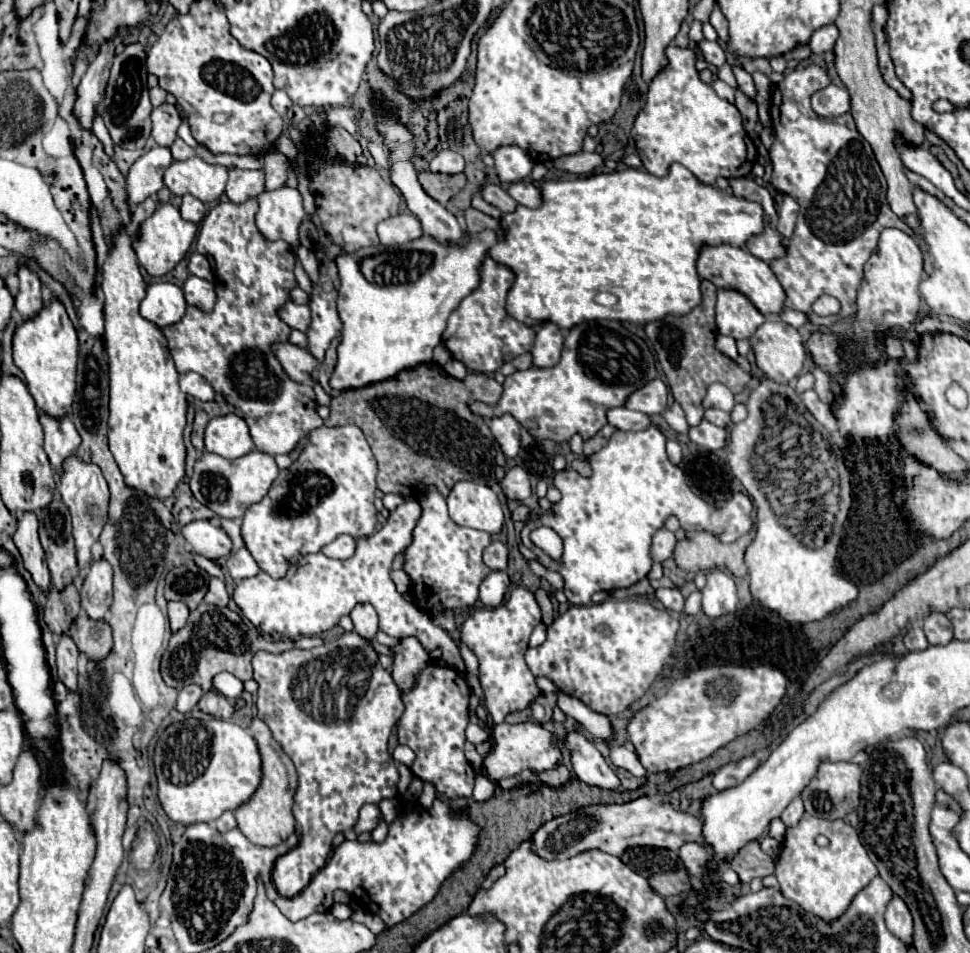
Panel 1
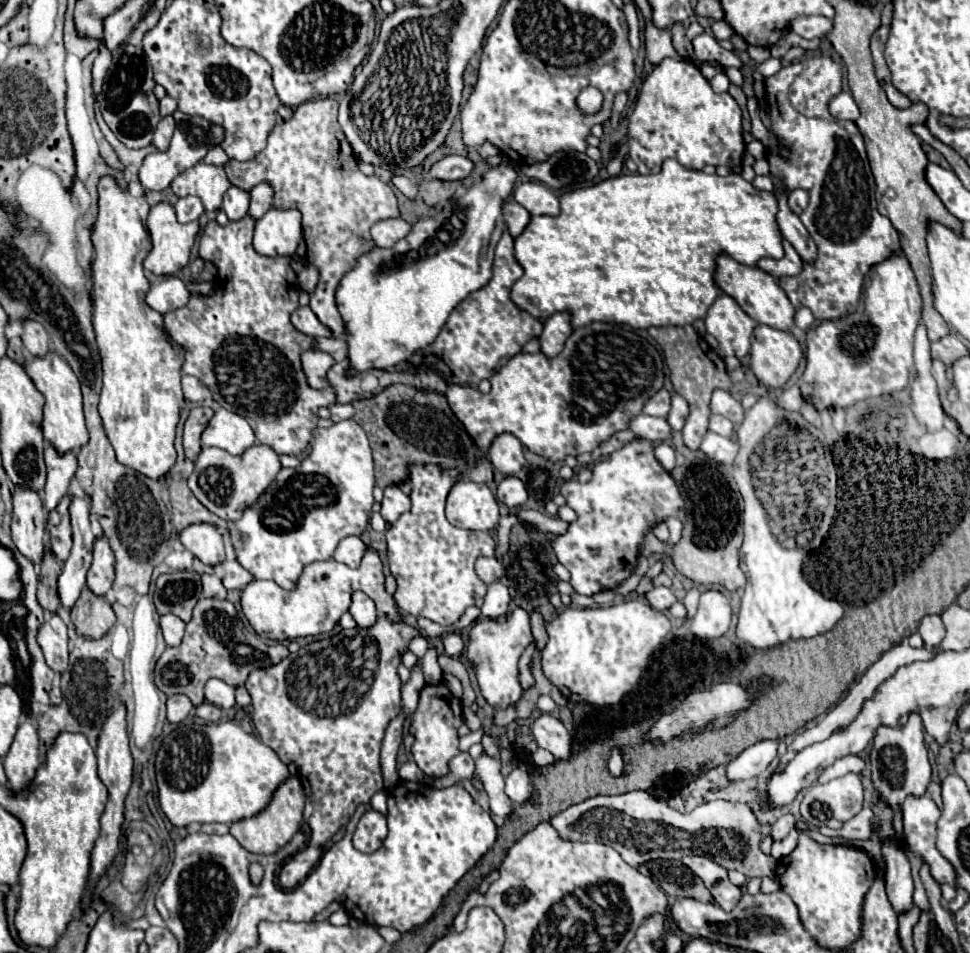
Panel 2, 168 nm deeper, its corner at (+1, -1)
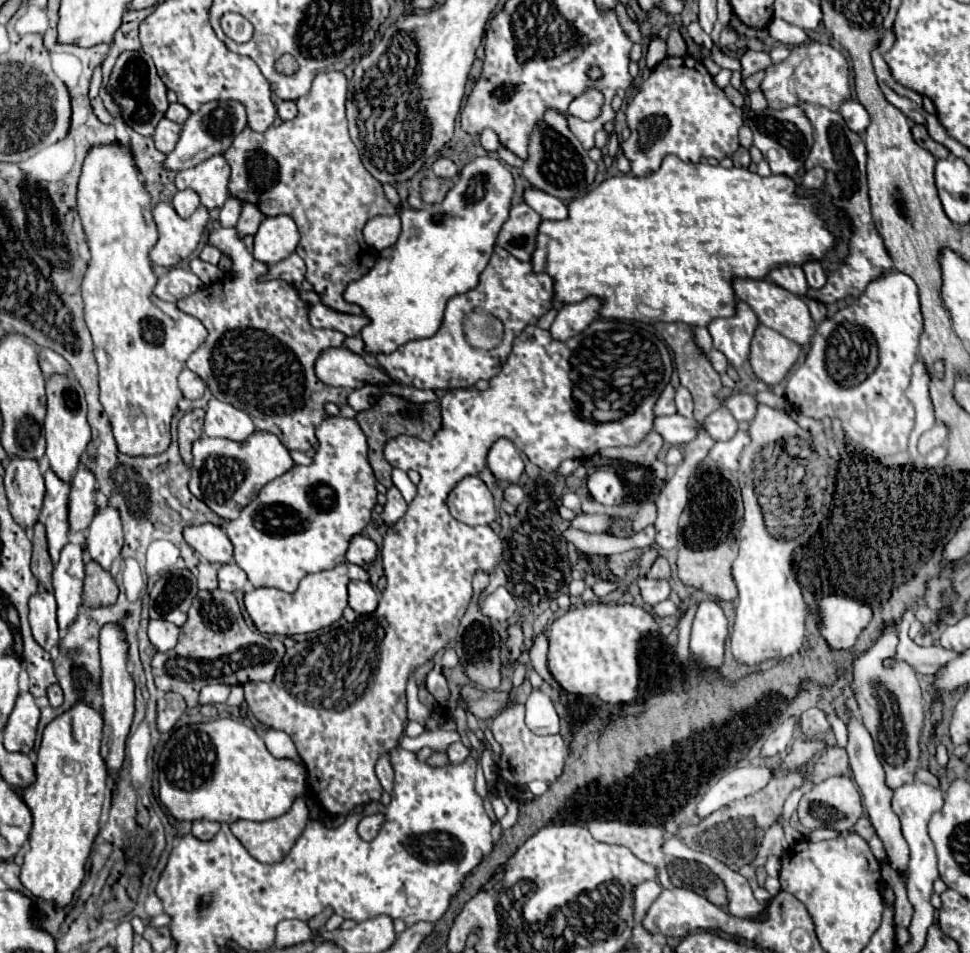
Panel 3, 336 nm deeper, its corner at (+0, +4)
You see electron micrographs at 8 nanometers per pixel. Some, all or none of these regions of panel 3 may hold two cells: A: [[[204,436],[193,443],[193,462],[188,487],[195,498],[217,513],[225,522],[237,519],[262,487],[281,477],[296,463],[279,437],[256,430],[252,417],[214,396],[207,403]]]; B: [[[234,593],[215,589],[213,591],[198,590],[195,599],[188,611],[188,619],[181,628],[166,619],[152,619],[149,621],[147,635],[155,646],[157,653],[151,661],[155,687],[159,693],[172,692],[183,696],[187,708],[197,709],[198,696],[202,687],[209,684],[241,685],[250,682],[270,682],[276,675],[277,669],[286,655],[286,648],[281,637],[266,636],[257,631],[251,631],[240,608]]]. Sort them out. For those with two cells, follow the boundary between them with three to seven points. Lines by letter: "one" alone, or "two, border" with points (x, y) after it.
A: two, border (256, 430), (243, 441), (234, 441), (220, 436), (204, 436)
B: two, border (180, 628), (178, 630), (177, 642), (169, 650), (157, 652)

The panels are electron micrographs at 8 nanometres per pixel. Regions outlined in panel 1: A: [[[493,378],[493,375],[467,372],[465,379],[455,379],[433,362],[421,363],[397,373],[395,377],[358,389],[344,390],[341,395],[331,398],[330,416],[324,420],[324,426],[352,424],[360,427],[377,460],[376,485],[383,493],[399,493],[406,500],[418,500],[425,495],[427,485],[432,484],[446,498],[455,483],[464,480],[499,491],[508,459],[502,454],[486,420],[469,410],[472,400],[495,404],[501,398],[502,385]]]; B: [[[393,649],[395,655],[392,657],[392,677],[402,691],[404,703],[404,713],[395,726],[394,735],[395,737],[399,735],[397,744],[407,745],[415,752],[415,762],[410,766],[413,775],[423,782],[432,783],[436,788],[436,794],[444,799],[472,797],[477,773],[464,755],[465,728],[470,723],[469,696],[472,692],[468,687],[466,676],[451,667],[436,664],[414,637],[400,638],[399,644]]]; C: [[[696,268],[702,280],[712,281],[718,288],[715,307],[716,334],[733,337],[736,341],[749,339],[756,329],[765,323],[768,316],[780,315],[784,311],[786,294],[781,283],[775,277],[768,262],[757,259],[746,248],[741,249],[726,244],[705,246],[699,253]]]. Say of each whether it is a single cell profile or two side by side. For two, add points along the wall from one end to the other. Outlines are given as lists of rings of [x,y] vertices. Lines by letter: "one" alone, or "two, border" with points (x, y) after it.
A: one
B: two, border (432, 661), (419, 673), (416, 683), (406, 692), (402, 693)
C: two, border (718, 288), (738, 290), (766, 317)

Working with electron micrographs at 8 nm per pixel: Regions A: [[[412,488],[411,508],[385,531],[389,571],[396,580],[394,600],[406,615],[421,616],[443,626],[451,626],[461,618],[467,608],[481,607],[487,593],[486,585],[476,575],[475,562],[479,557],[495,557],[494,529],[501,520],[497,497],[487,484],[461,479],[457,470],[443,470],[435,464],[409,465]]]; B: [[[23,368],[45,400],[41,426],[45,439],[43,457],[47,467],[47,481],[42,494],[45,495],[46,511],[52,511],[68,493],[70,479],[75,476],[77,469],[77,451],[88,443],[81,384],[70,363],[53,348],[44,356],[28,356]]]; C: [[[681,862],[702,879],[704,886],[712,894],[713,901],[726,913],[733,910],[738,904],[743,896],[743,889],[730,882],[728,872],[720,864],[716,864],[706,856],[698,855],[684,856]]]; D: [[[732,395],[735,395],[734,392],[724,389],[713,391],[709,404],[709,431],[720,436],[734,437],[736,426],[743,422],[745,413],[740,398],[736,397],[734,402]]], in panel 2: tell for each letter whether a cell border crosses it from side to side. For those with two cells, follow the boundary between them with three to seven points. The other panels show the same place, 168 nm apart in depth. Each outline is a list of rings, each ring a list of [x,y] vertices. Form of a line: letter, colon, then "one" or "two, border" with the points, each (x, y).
A: two, border (460, 479), (447, 493), (444, 503), (445, 517), (458, 527), (488, 530), (491, 532)
B: two, border (45, 441), (49, 442), (61, 454), (67, 450), (76, 451)
C: one
D: two, border (711, 414), (720, 413), (735, 426)

